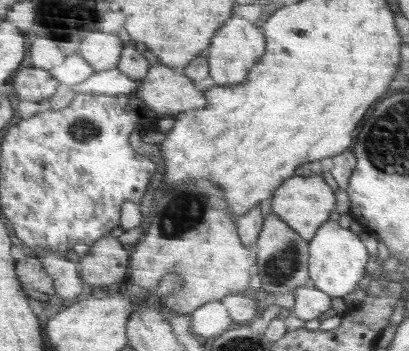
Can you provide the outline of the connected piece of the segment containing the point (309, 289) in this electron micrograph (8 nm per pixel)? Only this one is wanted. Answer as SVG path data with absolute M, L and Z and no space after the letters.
M310 280L294 289L294 297L291 313L304 322L319 318L332 307L332 296L320 291Z

